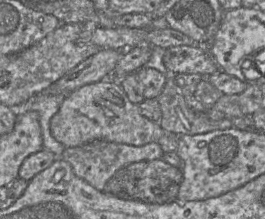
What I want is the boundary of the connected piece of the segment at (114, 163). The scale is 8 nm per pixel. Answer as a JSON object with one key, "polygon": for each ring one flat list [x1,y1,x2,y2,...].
{"polygon":[[96,140,90,143,66,148,61,158,69,163,74,173,95,189,103,191,109,179,121,168,140,161,162,159,164,152,157,142,142,146,133,146,121,143]]}

